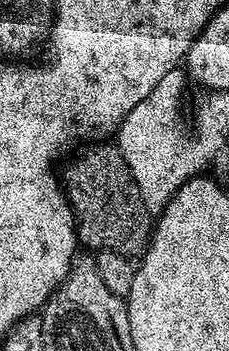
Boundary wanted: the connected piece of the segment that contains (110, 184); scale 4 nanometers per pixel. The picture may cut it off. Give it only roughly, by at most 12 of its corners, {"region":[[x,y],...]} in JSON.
{"region":[[117,146],[60,175],[78,242],[141,256],[152,213]]}

